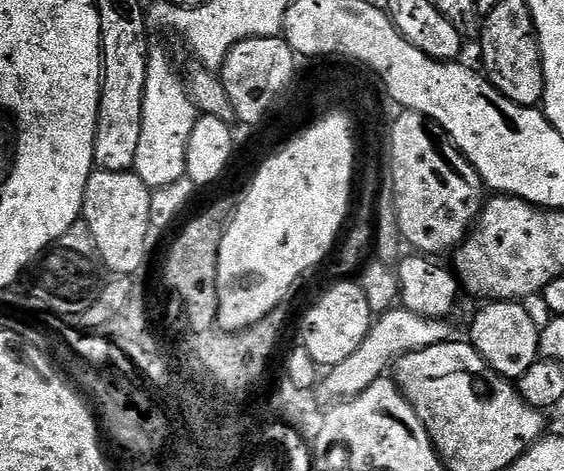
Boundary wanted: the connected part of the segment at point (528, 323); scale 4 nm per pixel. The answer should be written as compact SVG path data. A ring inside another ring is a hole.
M493 301L473 319L473 336L471 342L474 349L507 380L516 381L531 369L531 365L539 358L539 323L533 320L531 312L521 301Z

